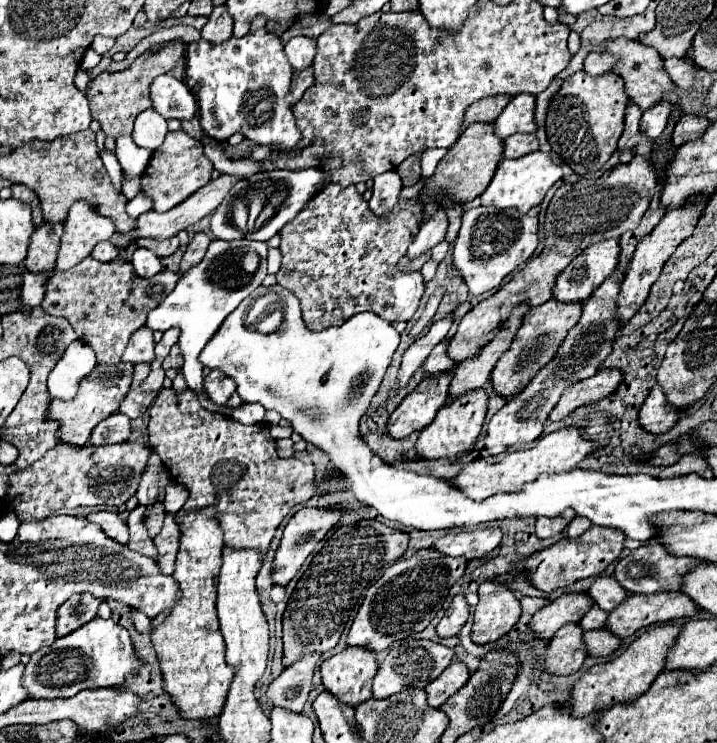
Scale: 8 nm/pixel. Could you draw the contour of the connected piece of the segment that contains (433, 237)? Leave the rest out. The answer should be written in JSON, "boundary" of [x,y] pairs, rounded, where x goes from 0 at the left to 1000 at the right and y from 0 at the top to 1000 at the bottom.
{"boundary":[[[612,280],[601,293],[596,293],[590,301],[587,301],[587,310],[582,312],[579,323],[573,326],[573,334],[568,339],[568,345],[573,350],[584,347],[593,336],[604,334],[607,328],[612,328],[615,323],[621,323],[621,312],[623,312],[623,285],[618,280]]]}

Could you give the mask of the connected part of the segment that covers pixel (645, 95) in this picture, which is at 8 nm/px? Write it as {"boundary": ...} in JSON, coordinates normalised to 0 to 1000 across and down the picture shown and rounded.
{"boundary":[[[863,51],[863,54],[852,54],[852,59],[844,62],[844,70],[855,73],[855,75],[863,75],[863,89],[858,89],[855,97],[861,97],[872,108],[874,129],[894,148],[905,148],[908,143],[922,137],[930,124],[941,121],[939,108],[933,105],[933,100],[925,92],[925,78],[911,65],[905,65],[900,59],[891,59],[891,57],[883,57],[883,54],[874,54],[874,51]]]}

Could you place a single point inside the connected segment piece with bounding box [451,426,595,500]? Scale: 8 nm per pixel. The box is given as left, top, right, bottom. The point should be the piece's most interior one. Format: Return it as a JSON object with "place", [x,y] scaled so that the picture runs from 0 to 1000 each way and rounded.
{"place":[782,607]}

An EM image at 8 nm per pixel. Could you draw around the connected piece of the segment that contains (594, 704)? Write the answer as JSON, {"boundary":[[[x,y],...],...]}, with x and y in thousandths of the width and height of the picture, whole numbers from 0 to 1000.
{"boundary":[[[939,840],[908,845],[900,853],[894,853],[883,867],[877,867],[877,872],[858,888],[830,894],[799,923],[796,939],[791,945],[791,950],[796,950],[799,956],[799,964],[819,964],[827,956],[844,956],[858,948],[874,948],[880,942],[888,942],[891,934],[897,934],[911,921],[911,915],[927,902],[933,872],[936,867],[941,867],[950,848],[953,843],[939,843]]]}

